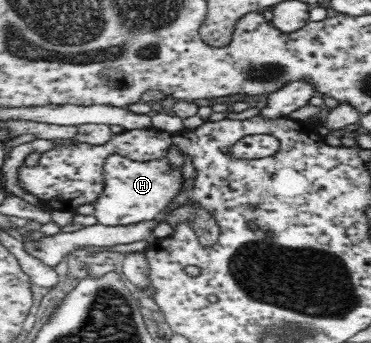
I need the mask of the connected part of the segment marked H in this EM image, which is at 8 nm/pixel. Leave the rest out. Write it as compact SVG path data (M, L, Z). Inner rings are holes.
M108 156L102 170L104 188L96 198L94 216L100 224L136 224L154 220L162 215L172 201L184 191L182 166L170 164L167 156L157 160L139 162L124 156Z

